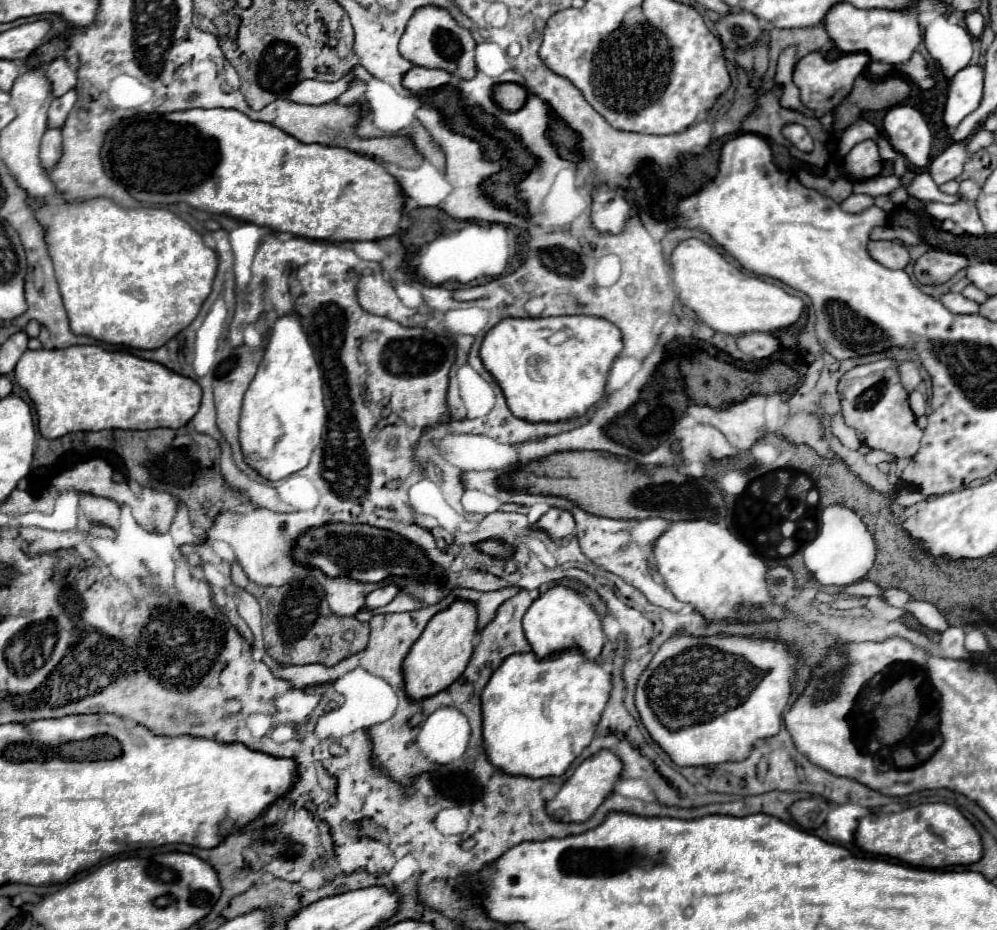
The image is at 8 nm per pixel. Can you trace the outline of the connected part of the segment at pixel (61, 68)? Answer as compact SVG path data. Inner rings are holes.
M55 58L49 66L47 66L47 76L53 84L53 94L61 96L65 92L69 92L71 88L75 88L77 84L77 74L75 70L69 66L67 58Z

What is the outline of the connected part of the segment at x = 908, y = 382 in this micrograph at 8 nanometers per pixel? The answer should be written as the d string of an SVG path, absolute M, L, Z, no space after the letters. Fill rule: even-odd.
M903 362L903 364L899 366L899 374L901 374L903 386L905 386L909 392L913 392L915 386L921 382L919 368L917 368L917 364L913 364L913 362Z

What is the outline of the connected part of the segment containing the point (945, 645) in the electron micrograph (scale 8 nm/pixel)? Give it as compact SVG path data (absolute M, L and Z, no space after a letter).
M949 626L941 634L941 642L939 642L943 656L945 658L973 658L973 654L969 654L963 648L963 638L965 638L965 630L961 626Z

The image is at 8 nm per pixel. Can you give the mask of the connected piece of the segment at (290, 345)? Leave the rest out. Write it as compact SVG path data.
M295 314L279 316L269 334L259 370L249 390L245 392L245 400L243 400L241 448L245 450L245 462L267 480L281 480L289 474L295 474L309 464L311 452L321 442L321 432L325 422L327 422L327 410L323 404L323 382L321 382L315 354L301 326L301 320Z

